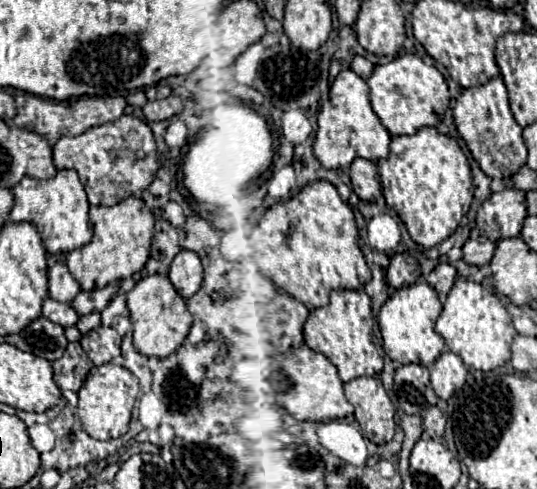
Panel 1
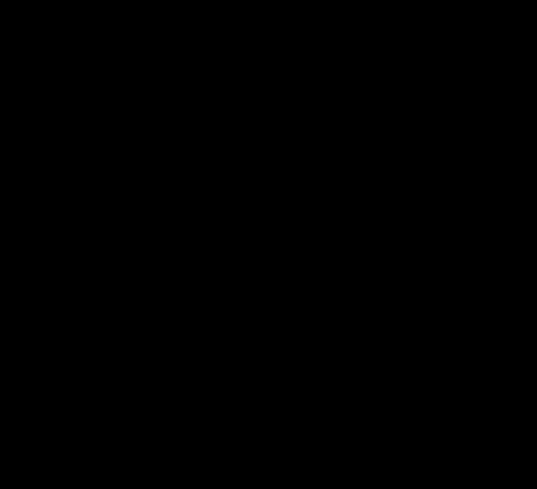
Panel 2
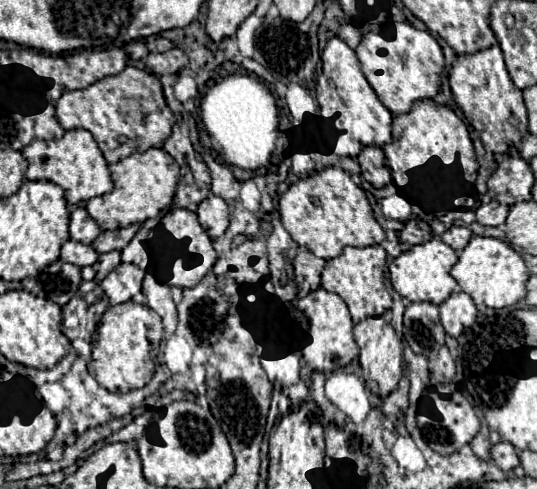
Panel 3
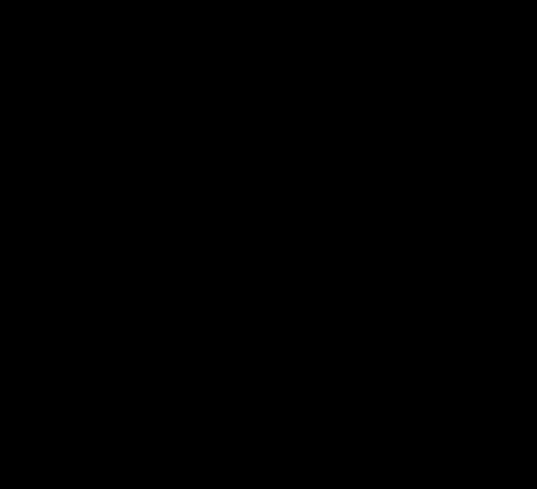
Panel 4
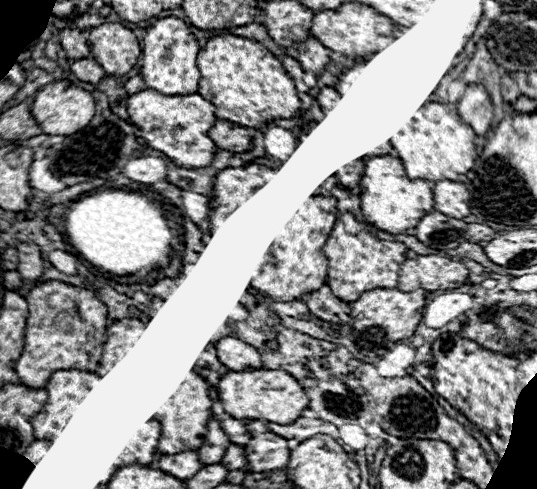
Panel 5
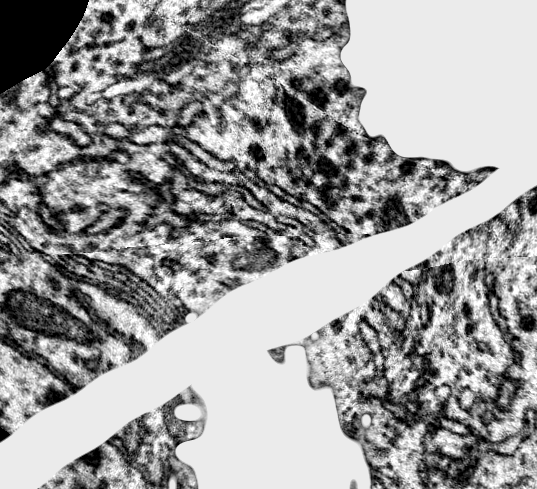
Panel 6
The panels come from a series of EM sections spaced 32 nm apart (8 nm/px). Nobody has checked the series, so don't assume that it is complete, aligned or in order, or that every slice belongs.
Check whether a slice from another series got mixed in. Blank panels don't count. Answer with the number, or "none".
6

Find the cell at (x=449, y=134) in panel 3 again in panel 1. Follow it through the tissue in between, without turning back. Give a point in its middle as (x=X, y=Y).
(x=430, y=186)

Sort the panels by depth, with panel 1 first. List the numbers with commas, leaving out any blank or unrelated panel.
1, 5, 3

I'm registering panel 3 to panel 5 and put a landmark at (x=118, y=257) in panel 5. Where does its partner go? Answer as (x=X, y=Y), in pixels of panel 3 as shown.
(x=220, y=126)

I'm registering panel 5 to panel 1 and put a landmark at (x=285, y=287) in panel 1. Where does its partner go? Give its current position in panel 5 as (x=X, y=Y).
(x=302, y=291)

